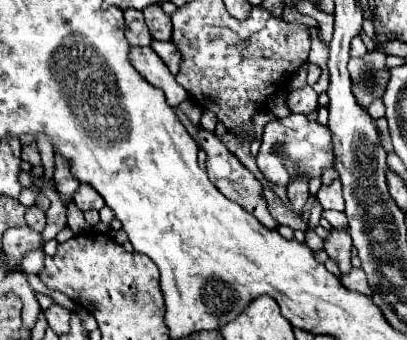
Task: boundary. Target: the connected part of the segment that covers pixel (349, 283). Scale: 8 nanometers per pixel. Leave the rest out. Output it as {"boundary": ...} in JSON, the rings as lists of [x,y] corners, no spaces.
{"boundary":[[[352,269],[348,275],[342,275],[340,281],[342,281],[342,285],[344,285],[346,289],[358,291],[358,293],[362,293],[362,295],[366,295],[366,297],[372,297],[372,289],[370,289],[370,285],[368,285],[366,275],[364,275],[362,269]]]}

